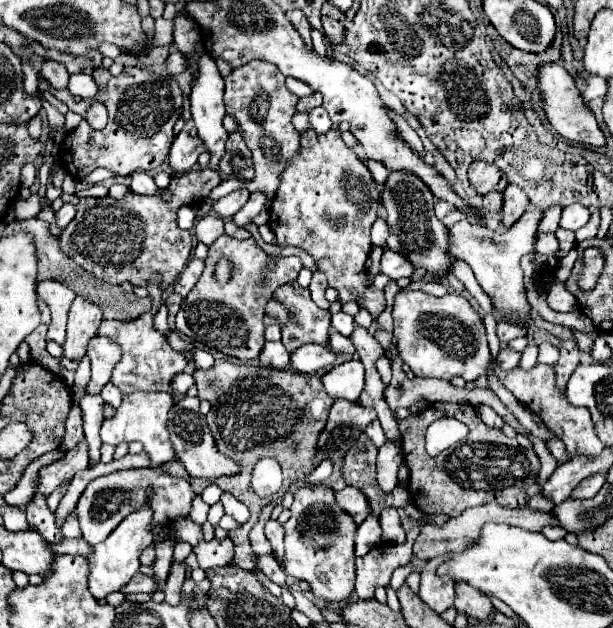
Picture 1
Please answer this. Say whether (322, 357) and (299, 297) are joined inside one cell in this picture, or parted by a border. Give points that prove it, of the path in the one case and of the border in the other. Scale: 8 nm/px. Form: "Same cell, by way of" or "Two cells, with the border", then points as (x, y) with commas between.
Two cells, with the border (291, 353), (295, 352), (298, 348), (304, 346), (304, 344), (318, 343), (323, 344), (325, 347), (329, 347)

